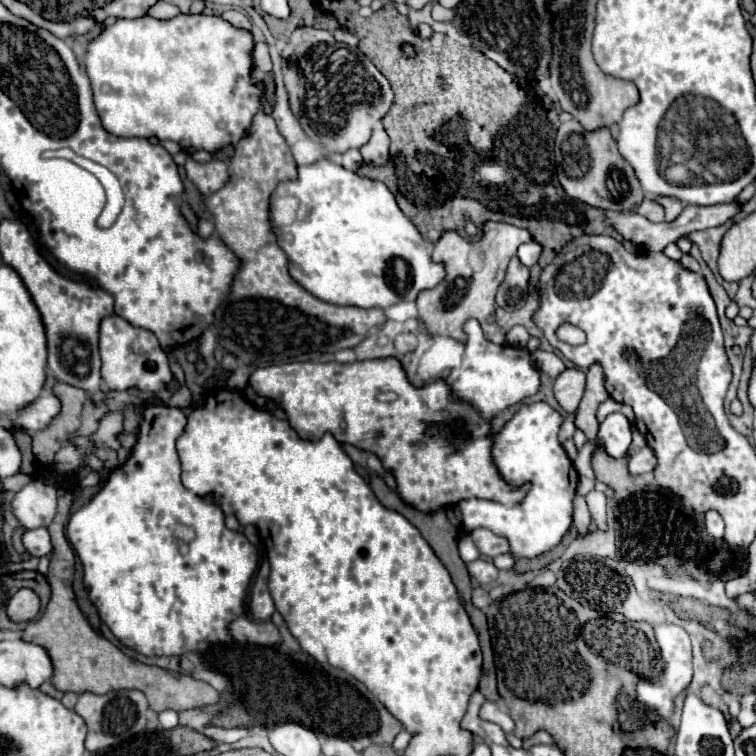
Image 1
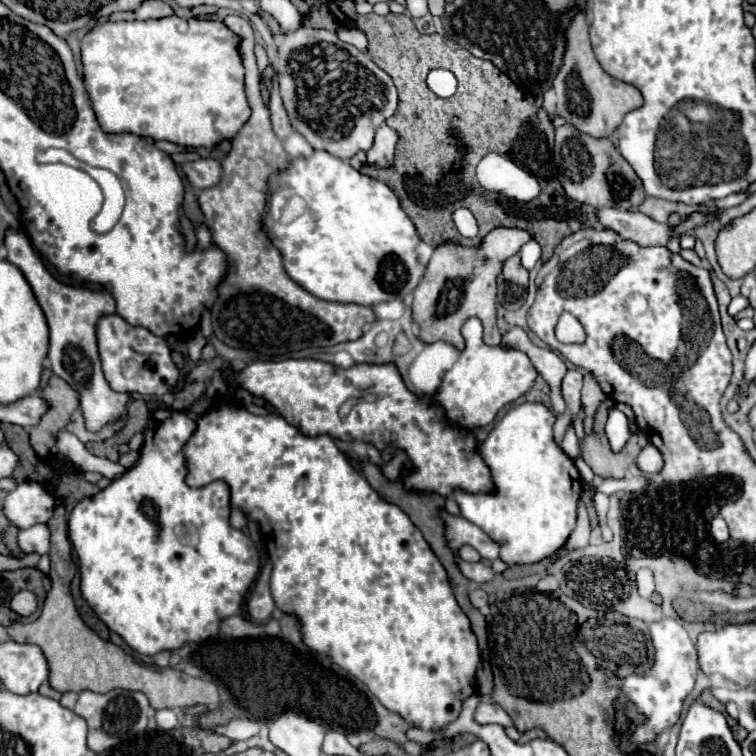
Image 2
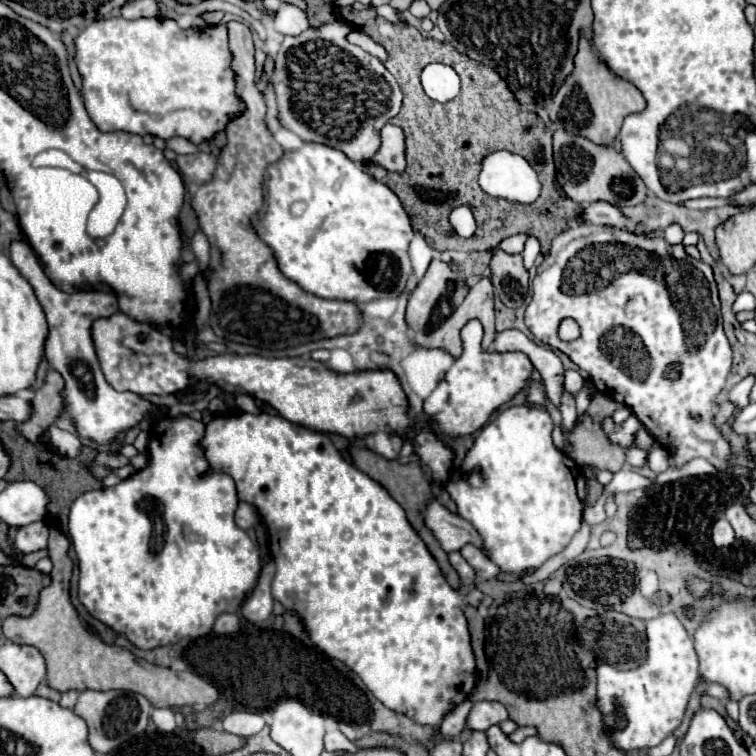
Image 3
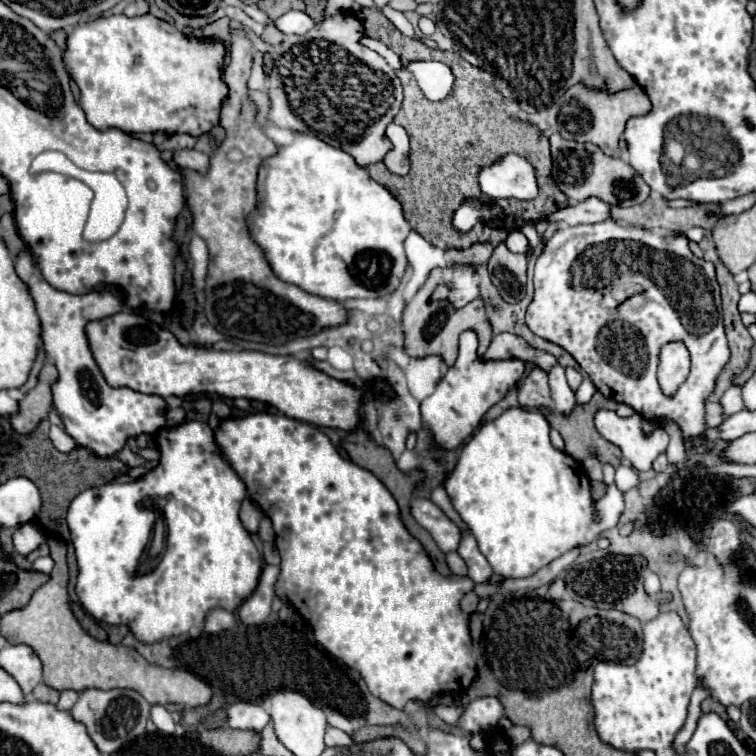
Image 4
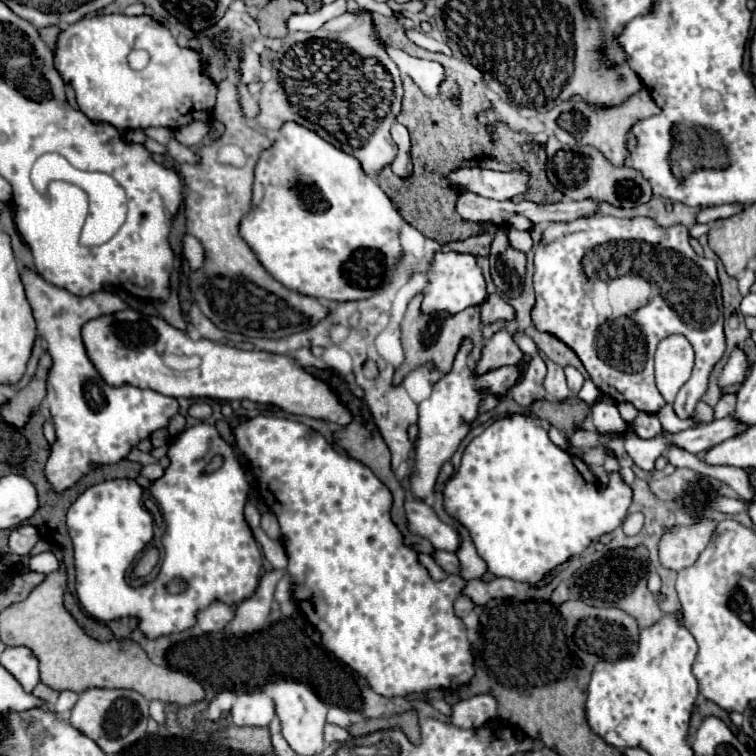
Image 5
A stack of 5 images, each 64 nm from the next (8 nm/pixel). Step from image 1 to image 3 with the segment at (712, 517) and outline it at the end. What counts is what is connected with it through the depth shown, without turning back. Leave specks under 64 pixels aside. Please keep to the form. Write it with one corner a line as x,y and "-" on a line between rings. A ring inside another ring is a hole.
726,518
716,520
712,526
712,544
716,548
726,548
726,546
732,546
734,540
736,540
736,536
734,536
730,522

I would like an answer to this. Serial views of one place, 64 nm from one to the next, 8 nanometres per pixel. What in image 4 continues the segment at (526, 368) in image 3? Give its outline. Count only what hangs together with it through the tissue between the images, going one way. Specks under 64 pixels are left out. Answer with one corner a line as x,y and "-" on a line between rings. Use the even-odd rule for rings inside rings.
472,330
462,332
460,336
460,352
454,366
448,374
438,382
434,394
430,394
422,404
422,424
432,434
432,444
442,450
456,450
460,442
476,432
484,414
490,406
500,402
504,394
518,382
524,374
522,360
498,360
498,362
484,362
476,356
478,338

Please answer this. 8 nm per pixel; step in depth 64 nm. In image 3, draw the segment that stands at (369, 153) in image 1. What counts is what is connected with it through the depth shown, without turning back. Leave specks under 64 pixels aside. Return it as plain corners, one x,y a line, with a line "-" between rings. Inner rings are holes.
386,124
382,128
382,146
372,162
384,166
390,172
404,172
406,158
404,158
404,132
400,126

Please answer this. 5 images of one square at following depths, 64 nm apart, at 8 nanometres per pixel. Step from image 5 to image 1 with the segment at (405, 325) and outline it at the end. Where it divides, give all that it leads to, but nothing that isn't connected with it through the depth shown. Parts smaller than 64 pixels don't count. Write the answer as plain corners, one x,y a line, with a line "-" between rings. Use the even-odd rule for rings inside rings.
488,222
478,242
466,242
460,234
446,232
438,240
432,252
432,260
444,264
446,276
436,288
430,288
428,292
420,292
420,296
416,298
418,318
422,320
426,332
430,336
448,336
458,342
466,342
466,334
462,326
466,320
476,318
484,330
486,340
494,344
504,344
506,338
494,318
494,310
496,310
494,296
500,282
504,280
508,260
516,254
520,244
530,240
532,236
526,230
500,222

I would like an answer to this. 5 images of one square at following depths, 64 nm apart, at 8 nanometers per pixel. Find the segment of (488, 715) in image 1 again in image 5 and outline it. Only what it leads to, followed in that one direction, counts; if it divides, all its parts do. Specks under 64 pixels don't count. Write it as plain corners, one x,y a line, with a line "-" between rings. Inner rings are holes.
490,694
472,696
452,704
450,722
458,728
478,728
496,718
496,700

